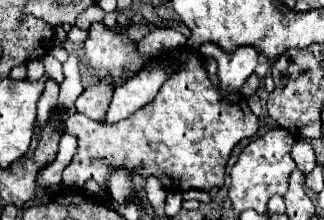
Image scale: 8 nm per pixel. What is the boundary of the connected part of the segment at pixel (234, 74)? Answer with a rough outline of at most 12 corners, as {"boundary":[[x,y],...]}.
{"boundary":[[214,43],[198,49],[218,63],[220,93],[238,91],[258,65],[258,49],[226,53]]}

